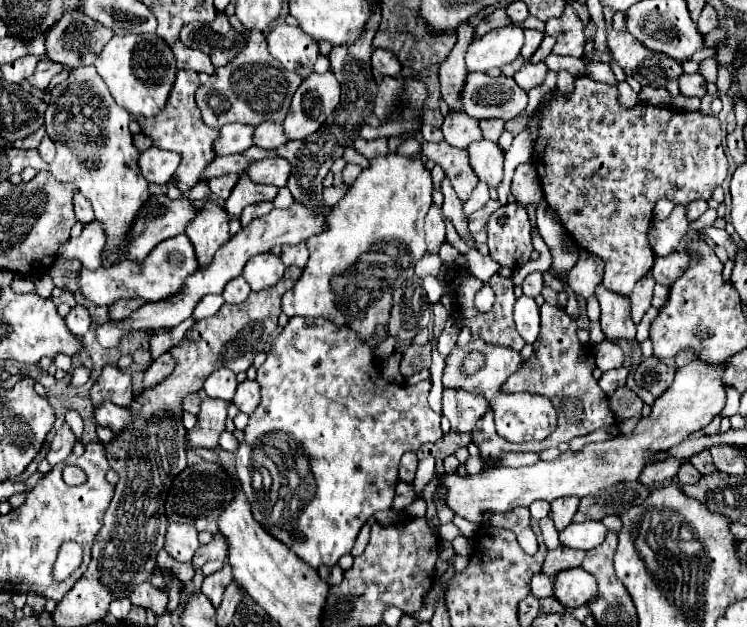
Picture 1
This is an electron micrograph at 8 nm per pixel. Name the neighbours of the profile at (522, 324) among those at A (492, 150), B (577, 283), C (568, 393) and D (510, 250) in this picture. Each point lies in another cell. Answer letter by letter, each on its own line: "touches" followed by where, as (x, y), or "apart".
A: apart
B: apart
C: touches (539, 325)
D: apart

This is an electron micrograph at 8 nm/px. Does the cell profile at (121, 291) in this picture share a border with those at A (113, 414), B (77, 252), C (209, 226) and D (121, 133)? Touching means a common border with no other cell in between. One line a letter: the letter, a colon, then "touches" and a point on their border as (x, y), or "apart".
A: apart
B: touches (91, 269)
C: touches (193, 248)
D: touches (112, 264)

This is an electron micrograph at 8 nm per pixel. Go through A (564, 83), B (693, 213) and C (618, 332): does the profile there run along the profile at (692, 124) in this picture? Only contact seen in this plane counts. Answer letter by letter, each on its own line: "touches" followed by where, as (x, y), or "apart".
A: touches (570, 92)
B: touches (695, 199)
C: touches (613, 290)

